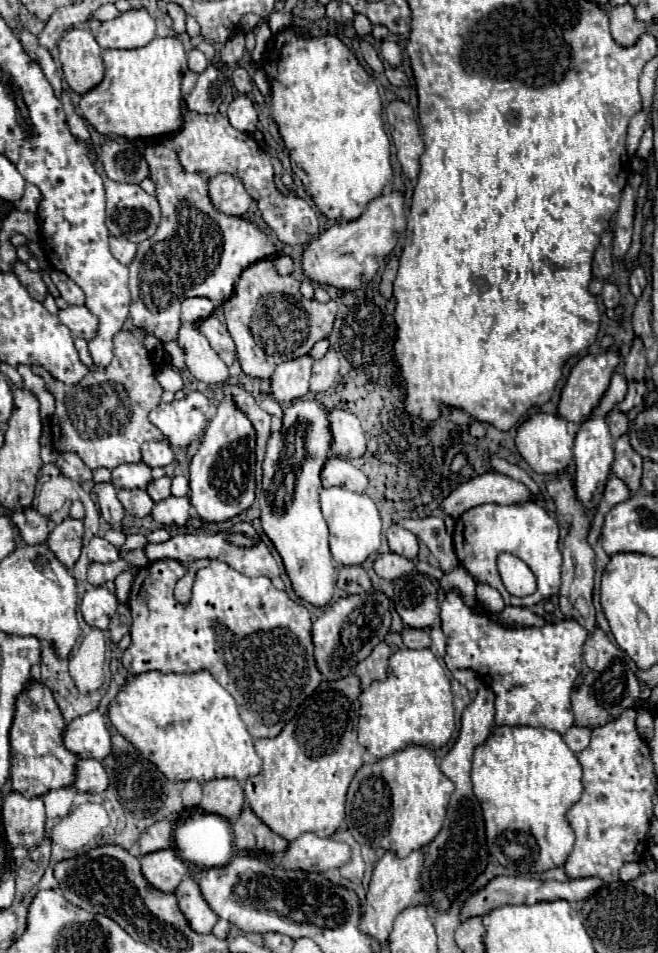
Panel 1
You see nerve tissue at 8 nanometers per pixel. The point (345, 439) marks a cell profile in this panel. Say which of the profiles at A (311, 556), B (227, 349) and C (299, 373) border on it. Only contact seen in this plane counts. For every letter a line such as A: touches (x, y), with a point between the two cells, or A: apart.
A: touches (329, 432)
B: apart
C: apart

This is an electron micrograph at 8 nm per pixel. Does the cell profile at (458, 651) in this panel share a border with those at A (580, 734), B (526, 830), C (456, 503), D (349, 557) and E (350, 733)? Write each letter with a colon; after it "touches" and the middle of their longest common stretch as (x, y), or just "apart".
A: touches (567, 729)
B: touches (531, 726)
C: apart
D: apart
E: apart

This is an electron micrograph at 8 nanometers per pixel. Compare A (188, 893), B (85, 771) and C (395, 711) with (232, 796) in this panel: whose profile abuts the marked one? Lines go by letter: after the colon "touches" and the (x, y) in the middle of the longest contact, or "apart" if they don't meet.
A: apart
B: apart
C: apart

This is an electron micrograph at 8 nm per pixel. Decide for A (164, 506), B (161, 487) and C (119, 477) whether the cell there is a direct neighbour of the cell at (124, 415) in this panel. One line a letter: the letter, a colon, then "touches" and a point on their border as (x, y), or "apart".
A: apart
B: apart
C: touches (126, 463)

